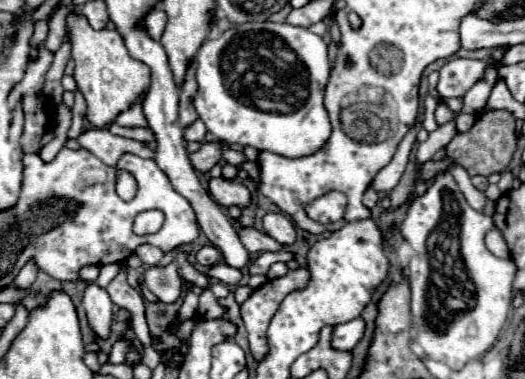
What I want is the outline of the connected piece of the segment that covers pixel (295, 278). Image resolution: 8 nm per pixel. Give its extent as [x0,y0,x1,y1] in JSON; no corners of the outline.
[241,269,309,361]

